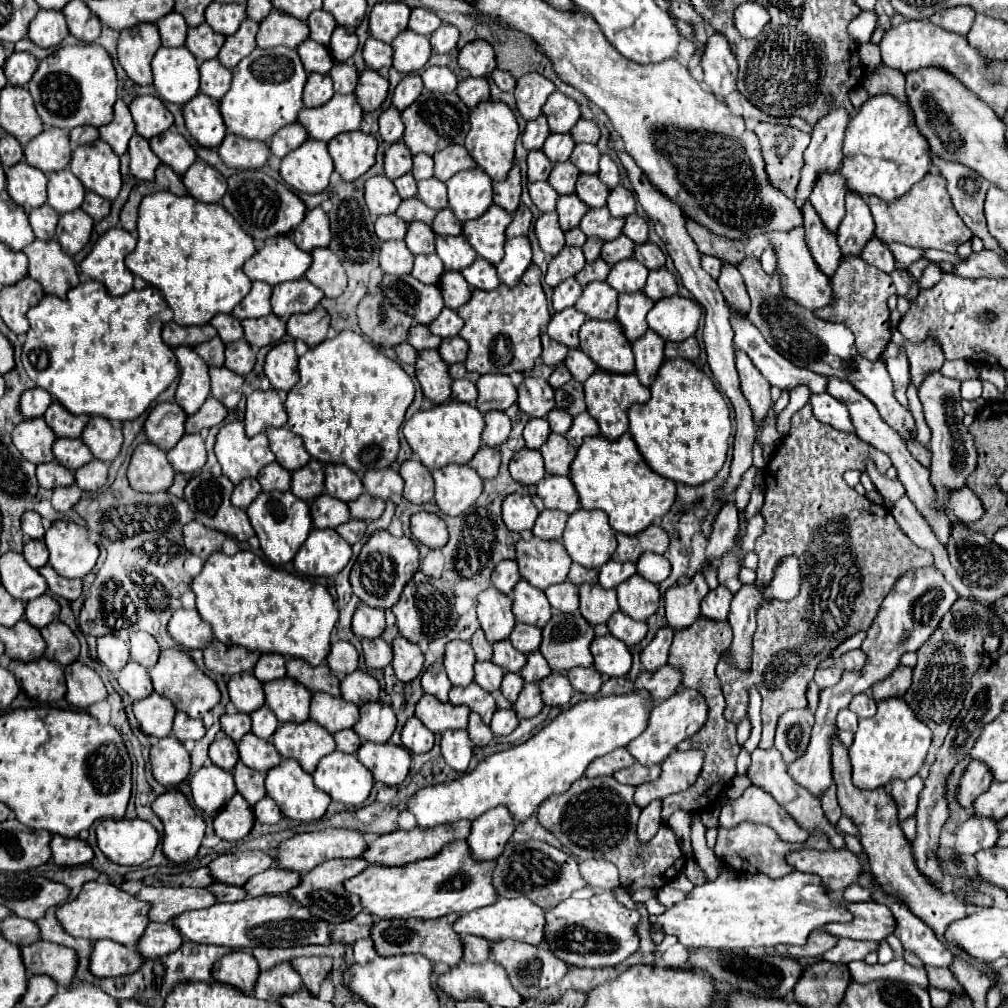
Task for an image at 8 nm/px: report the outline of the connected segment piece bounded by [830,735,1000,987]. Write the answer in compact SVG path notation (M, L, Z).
M834 735L830 749L832 749L832 775L834 775L834 783L838 785L838 803L844 811L844 815L848 815L860 829L860 841L862 841L864 853L868 855L870 877L872 877L874 885L878 885L884 893L896 897L916 917L920 917L924 923L928 923L930 929L936 933L936 937L952 951L954 957L970 963L974 969L978 969L978 973L988 977L994 987L998 987L1000 985L1000 973L996 969L992 969L986 961L976 961L974 957L964 953L958 945L946 941L946 937L944 937L946 929L954 921L960 921L964 915L968 915L966 905L960 903L954 897L954 893L942 891L934 881L930 881L924 873L918 871L916 859L912 855L912 843L906 839L904 831L900 829L898 809L896 809L896 803L890 797L890 793L884 787L866 791L866 789L858 789L852 783L852 763L850 763L850 757L848 757L848 747L842 745L838 735Z

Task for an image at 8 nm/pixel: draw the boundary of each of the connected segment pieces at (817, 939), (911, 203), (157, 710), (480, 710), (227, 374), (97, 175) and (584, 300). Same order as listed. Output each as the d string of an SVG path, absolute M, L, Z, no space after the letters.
M816 929L816 933L812 933L812 937L808 937L808 945L804 947L790 947L788 955L790 957L814 957L814 955L824 955L828 949L832 949L832 945L836 945L836 935L824 931L824 929Z
M940 175L924 177L920 185L914 185L908 193L904 193L892 203L886 203L876 195L868 195L866 203L876 221L876 235L884 243L892 243L896 239L896 243L910 245L910 247L940 249L940 251L956 253L956 249L972 237L970 229L964 225L964 221L954 211L954 205L946 189L946 179Z
M152 693L140 701L134 701L134 715L140 723L140 729L152 737L166 737L172 731L174 705L170 699Z
M470 683L468 687L452 687L450 689L450 703L452 705L466 705L470 711L478 713L482 721L488 725L494 711L496 703L490 693L480 689L476 683Z
M210 367L210 385L212 385L212 397L216 397L226 409L236 409L240 397L242 397L242 385L244 377L232 373L226 367Z
M102 139L92 145L80 145L72 153L70 171L82 181L82 185L108 199L114 201L122 187L120 179L120 161L108 143Z
M596 281L584 287L582 297L576 301L576 309L584 313L588 319L614 321L618 309L616 301L618 301L618 293L606 281Z

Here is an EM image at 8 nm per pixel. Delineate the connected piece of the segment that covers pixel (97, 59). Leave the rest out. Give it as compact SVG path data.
M80 43L60 47L50 57L38 63L34 77L28 83L34 107L44 125L70 131L78 125L102 127L112 121L112 105L116 101L118 79L108 51L96 43Z

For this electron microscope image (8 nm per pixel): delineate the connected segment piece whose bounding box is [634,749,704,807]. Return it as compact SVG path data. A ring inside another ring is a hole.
M700 749L690 751L674 751L664 763L662 763L662 775L656 781L642 783L636 787L636 805L646 807L654 799L664 799L672 793L680 793L688 789L704 763L704 753Z

